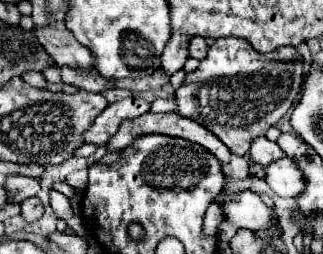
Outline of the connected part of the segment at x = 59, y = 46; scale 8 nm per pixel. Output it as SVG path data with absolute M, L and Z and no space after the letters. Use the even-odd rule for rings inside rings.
M62 21L46 27L36 27L36 33L38 33L40 45L54 57L58 67L66 65L66 67L78 69L80 73L96 71L94 55L74 41L72 33L64 27Z

